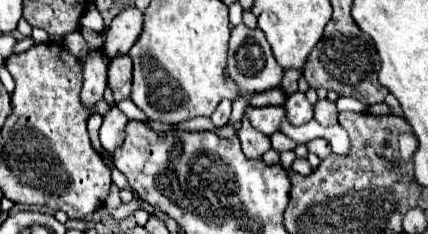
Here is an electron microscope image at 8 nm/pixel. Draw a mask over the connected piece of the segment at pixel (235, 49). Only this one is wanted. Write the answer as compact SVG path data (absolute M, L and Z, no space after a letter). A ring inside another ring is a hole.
M246 24L234 26L230 34L230 48L228 48L228 76L238 86L238 98L232 102L232 118L228 124L234 124L236 120L242 118L254 94L262 94L266 90L276 88L282 80L282 74L284 70L276 66L276 60L272 58L272 50L264 38L264 32L260 28L248 28Z

